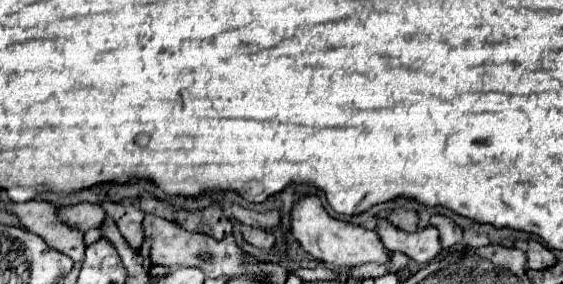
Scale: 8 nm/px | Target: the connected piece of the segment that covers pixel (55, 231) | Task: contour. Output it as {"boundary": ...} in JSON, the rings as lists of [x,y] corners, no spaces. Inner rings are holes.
{"boundary":[[[24,201],[20,203],[20,213],[16,211],[20,223],[40,235],[50,247],[68,255],[72,261],[84,261],[84,233],[70,229],[56,217],[54,205],[46,201]]]}

